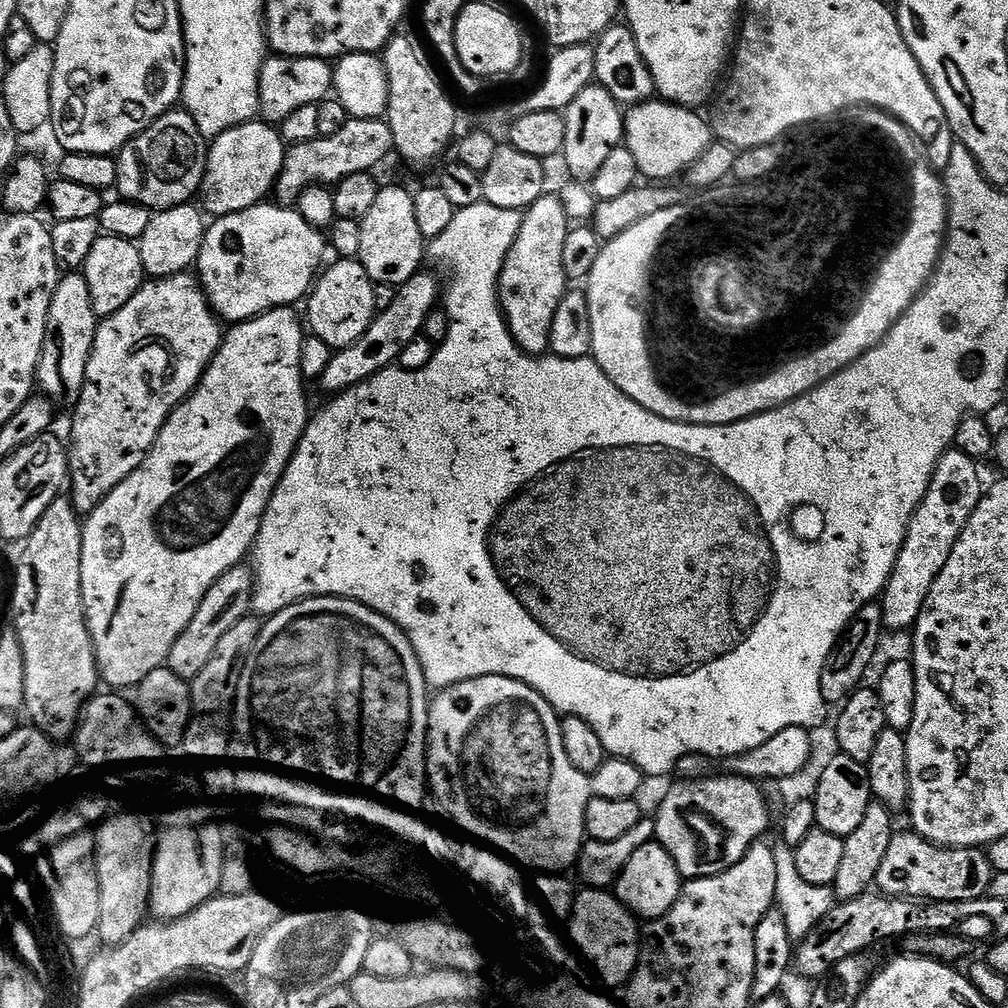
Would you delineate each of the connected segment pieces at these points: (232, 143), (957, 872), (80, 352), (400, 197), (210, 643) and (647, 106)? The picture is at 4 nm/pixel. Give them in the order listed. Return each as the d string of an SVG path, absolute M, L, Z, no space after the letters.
M260 123L239 124L211 141L202 192L208 195L207 211L212 211L213 217L229 216L261 203L283 177L286 141L271 123Z
M909 830L897 831L893 835L890 850L886 850L886 858L882 858L878 884L885 893L893 896L913 900L958 902L987 897L993 877L994 869L987 851L937 844L927 836L921 836L919 832Z
M72 270L61 275L58 290L54 290L54 298L50 302L46 342L40 359L38 373L39 385L45 393L58 398L64 392L69 402L80 398L80 391L86 378L86 366L94 346L98 317L94 310L94 302L90 294L90 286L86 282L83 271Z
M381 187L374 206L362 218L362 246L358 256L377 285L399 286L421 271L426 256L426 238L418 224L416 197L404 188Z
M244 566L228 569L217 584L210 586L210 590L206 594L206 598L202 598L202 602L198 606L194 618L190 618L190 622L174 642L170 657L171 667L175 668L181 674L200 672L202 666L206 666L206 662L210 660L214 654L214 650L218 648L218 641L222 638L222 634L226 634L226 630L230 630L230 626L234 622L241 620L249 611L248 595L251 592L253 595L253 573L251 576L244 569Z
M653 98L627 109L624 121L626 147L636 155L636 164L645 177L653 176L656 182L671 181L671 176L686 173L714 143L711 126L688 108L691 107L680 102Z

